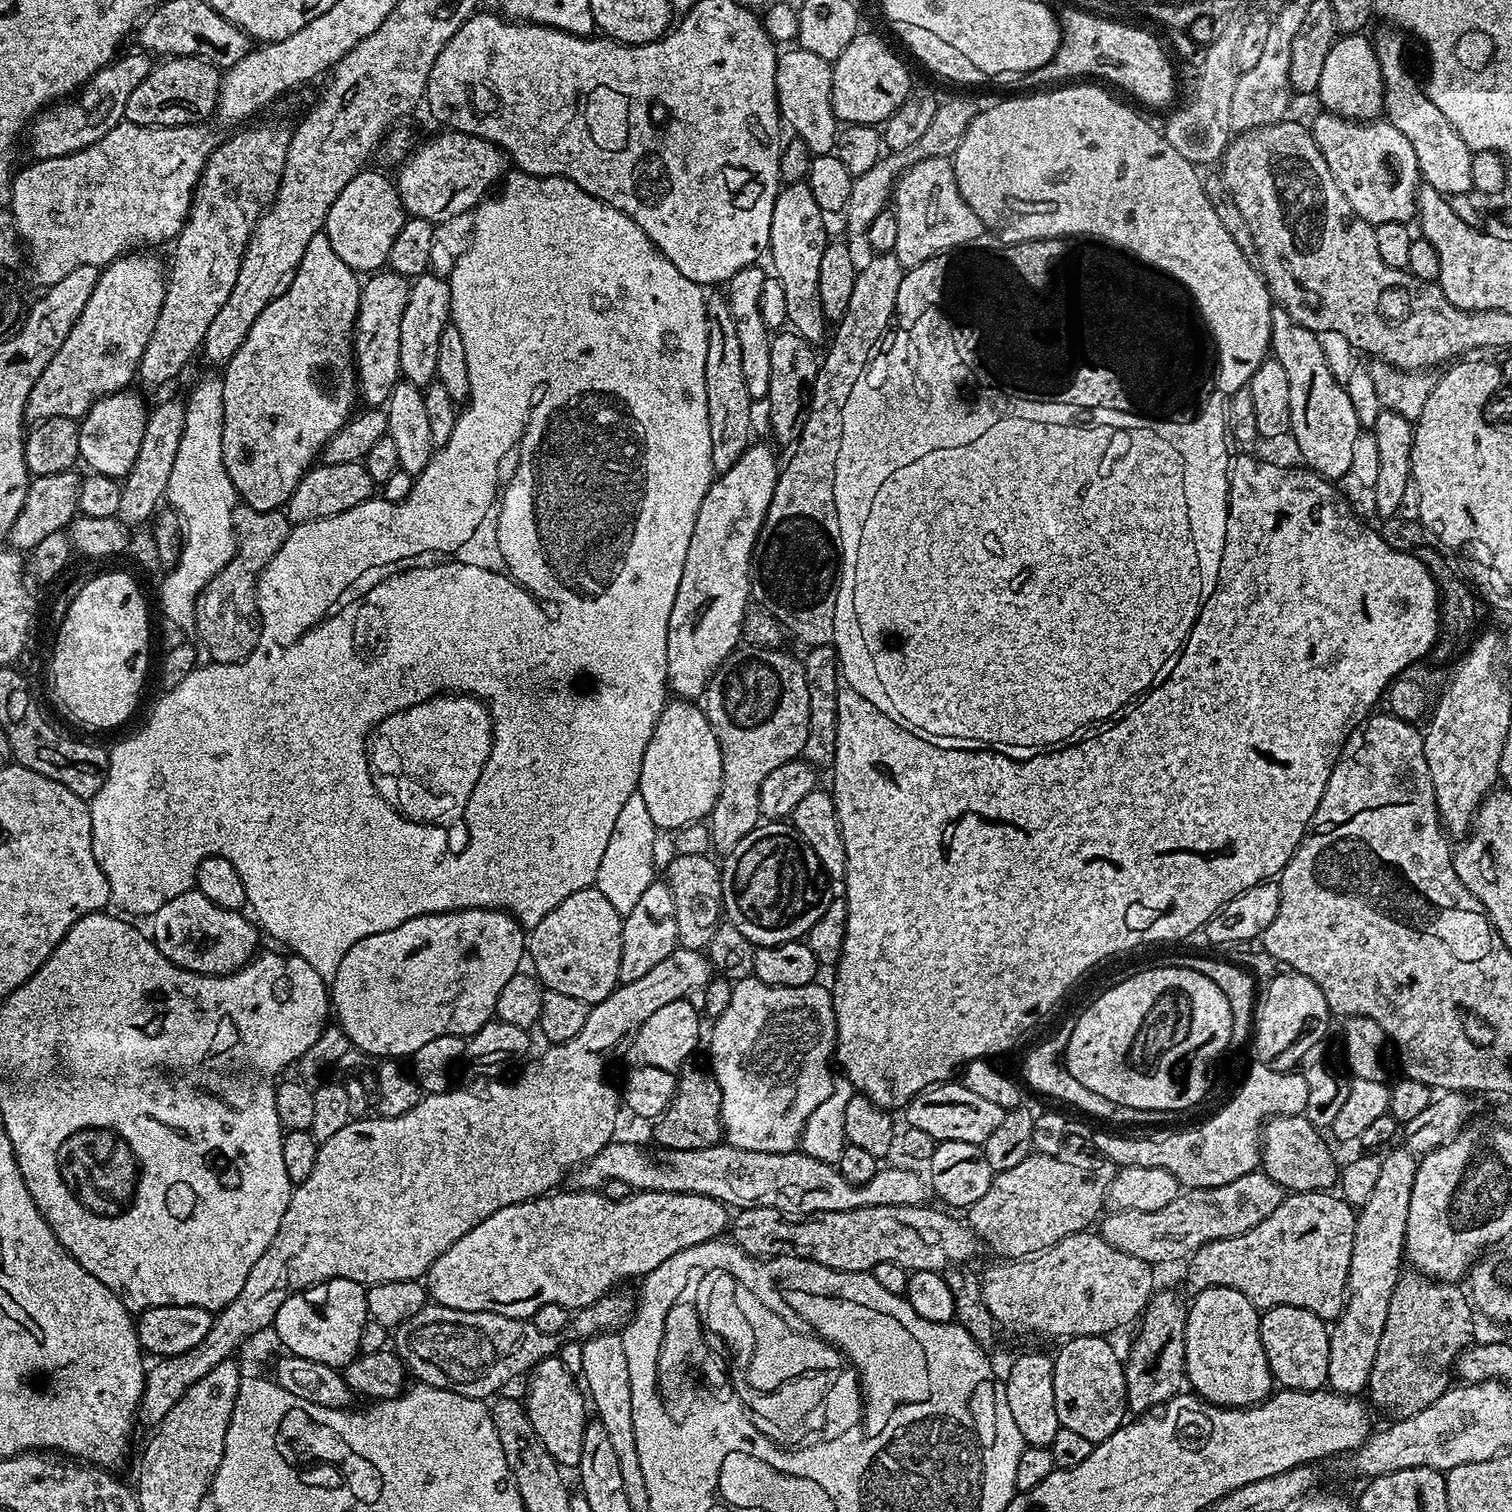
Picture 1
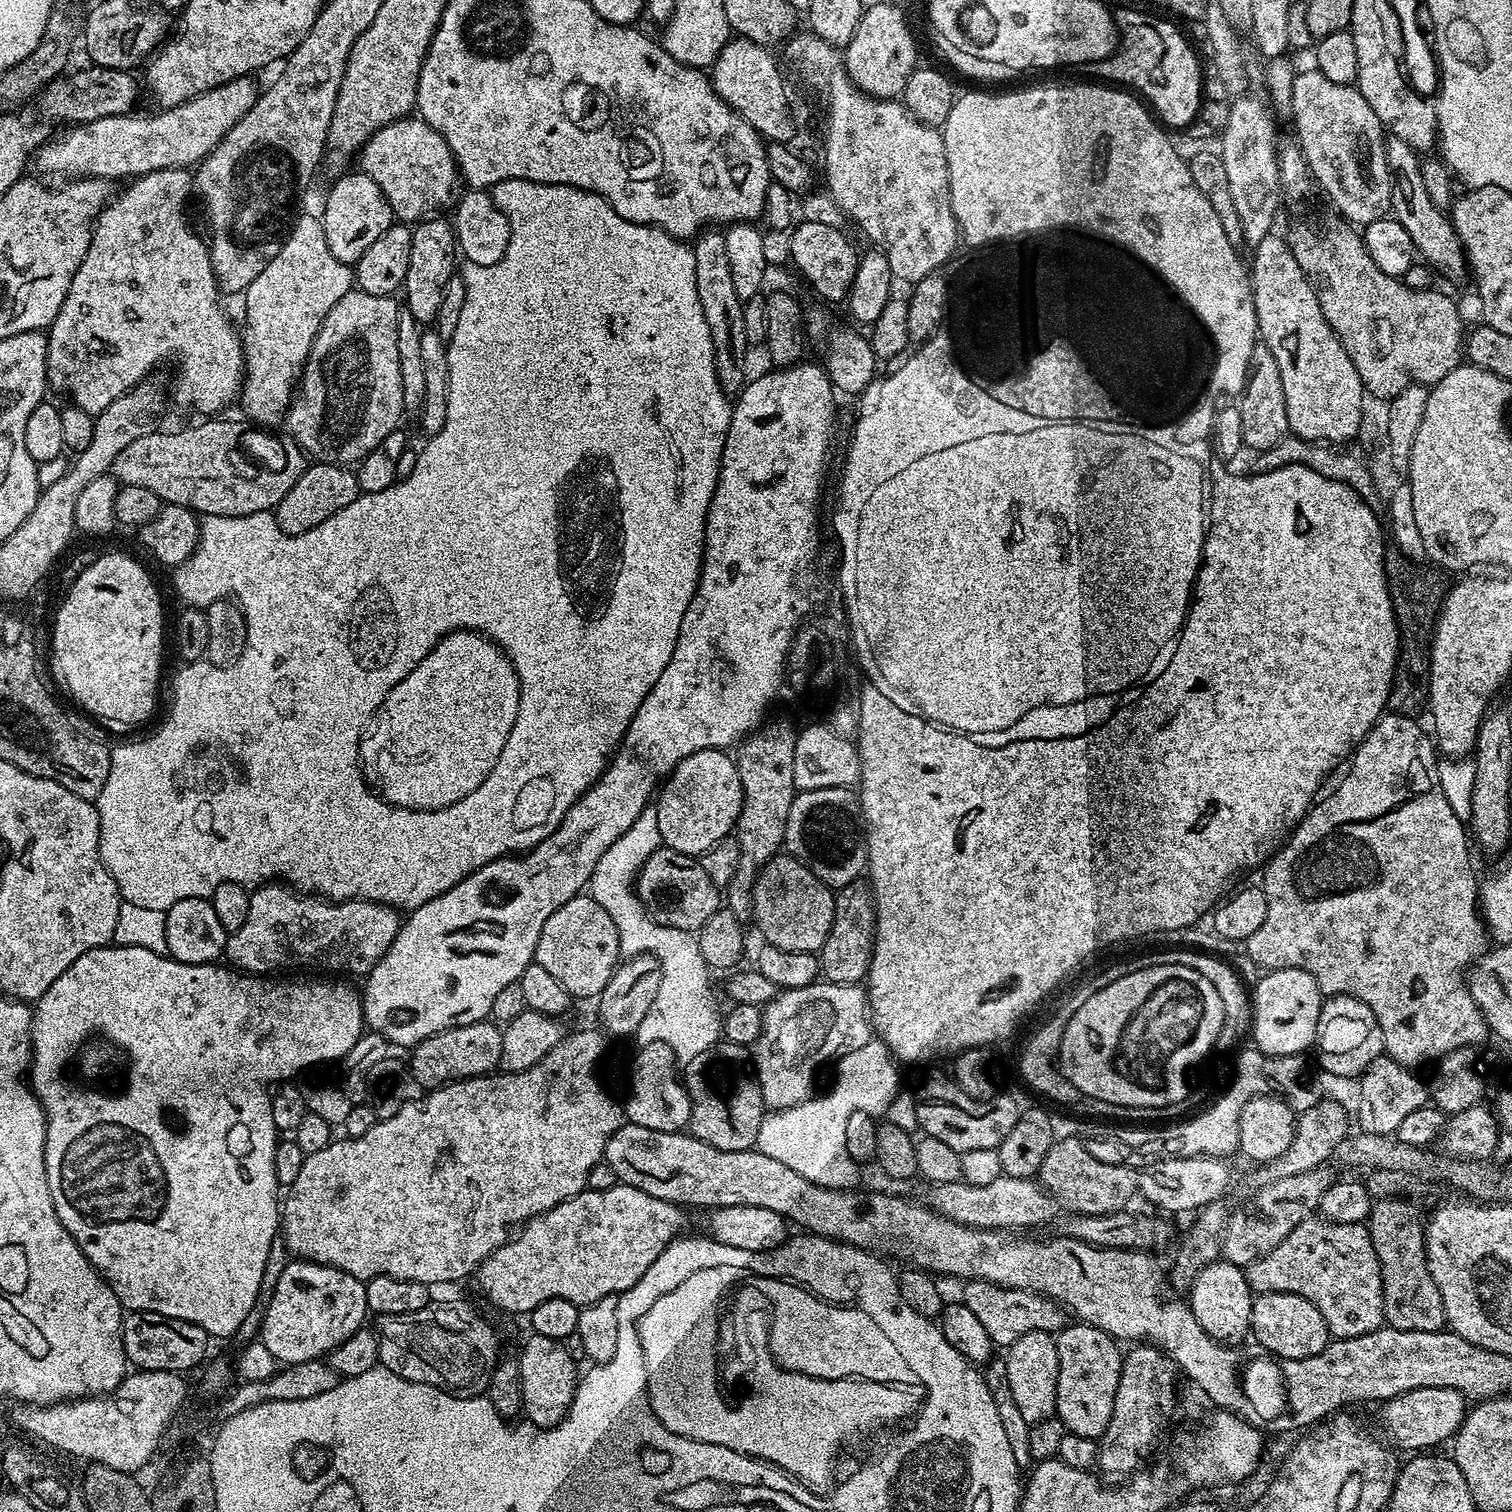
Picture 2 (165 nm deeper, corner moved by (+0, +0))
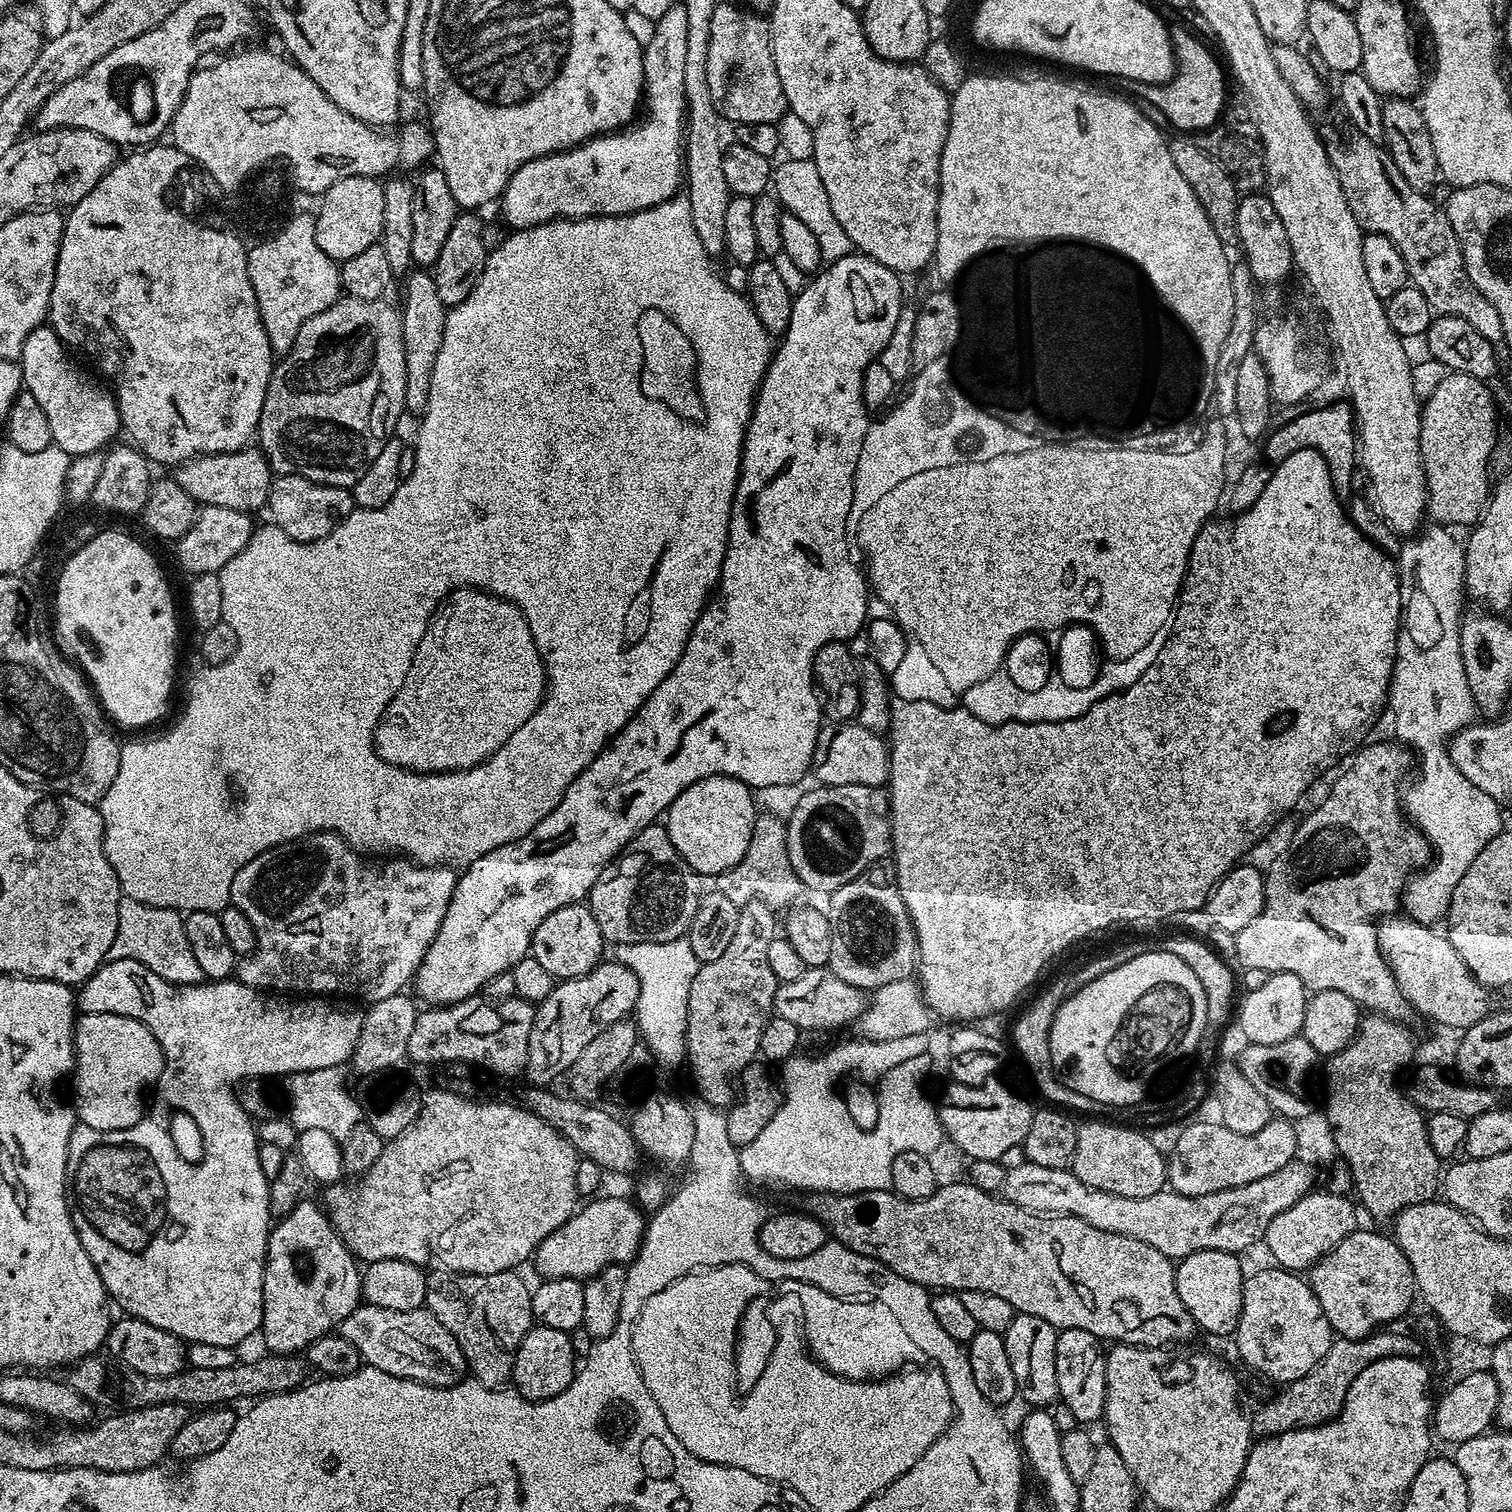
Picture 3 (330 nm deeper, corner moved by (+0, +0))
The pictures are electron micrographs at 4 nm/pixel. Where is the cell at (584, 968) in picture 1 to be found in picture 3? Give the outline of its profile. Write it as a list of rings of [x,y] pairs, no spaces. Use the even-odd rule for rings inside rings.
[[[577,902],[567,904],[554,914],[542,918],[542,926],[534,930],[530,954],[538,958],[539,964],[557,981],[573,980],[579,976],[585,976],[590,970],[594,970],[601,963],[600,956],[606,949],[606,941],[602,930],[598,930],[598,922],[594,922],[594,914],[587,903]]]

